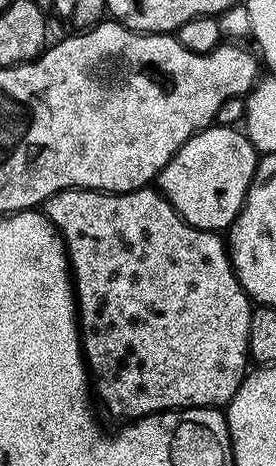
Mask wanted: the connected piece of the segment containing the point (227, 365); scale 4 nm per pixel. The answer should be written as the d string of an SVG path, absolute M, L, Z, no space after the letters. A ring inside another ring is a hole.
M144 189L142 191L134 191L128 195L108 195L102 191L62 191L57 193L45 205L45 214L51 220L51 224L59 230L63 237L63 242L67 244L67 257L71 261L71 270L73 272L73 282L75 284L75 294L79 305L79 322L83 333L83 353L89 368L89 374L93 380L93 391L99 399L103 402L103 407L115 419L123 419L119 421L134 421L137 419L144 419L150 415L161 415L165 411L185 411L193 407L209 407L212 409L223 409L234 404L237 393L242 391L243 382L247 380L249 374L249 356L251 353L251 342L249 341L249 333L251 332L251 312L253 310L253 300L250 295L246 294L243 286L239 283L239 279L235 276L235 267L231 263L231 253L228 244L225 242L222 234L213 231L202 231L193 225L189 225L177 212L175 212L174 205L168 201L166 195L160 193L155 189Z

